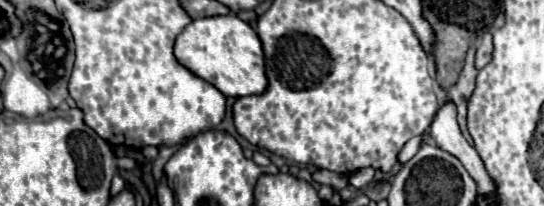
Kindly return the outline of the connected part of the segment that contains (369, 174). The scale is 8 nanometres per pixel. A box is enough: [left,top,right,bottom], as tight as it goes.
[348,167,374,189]

